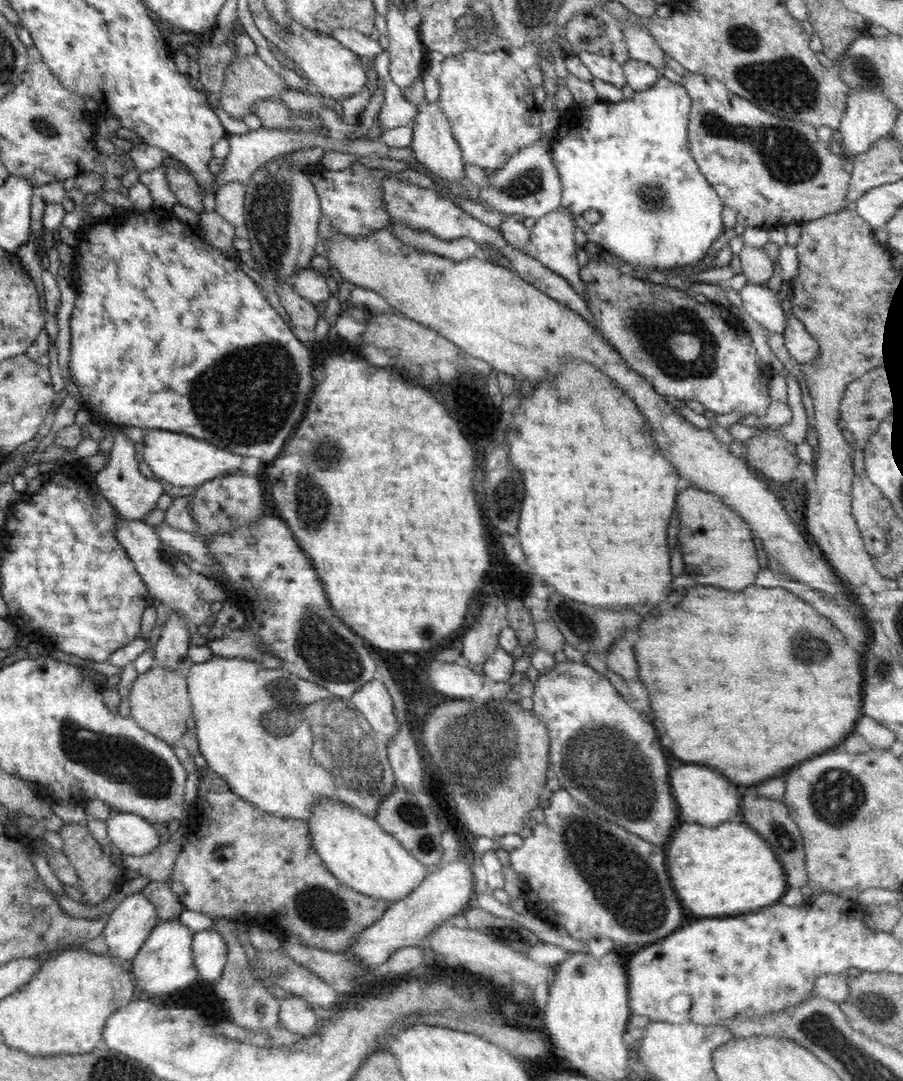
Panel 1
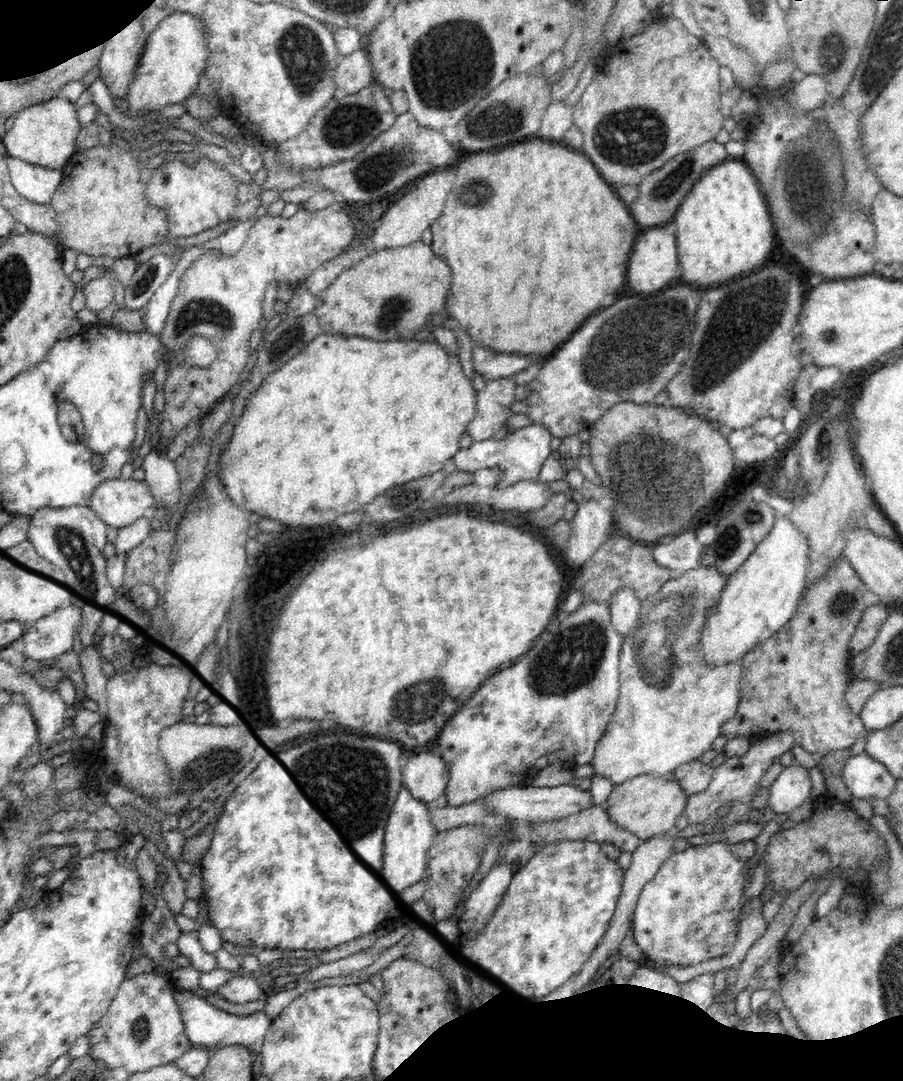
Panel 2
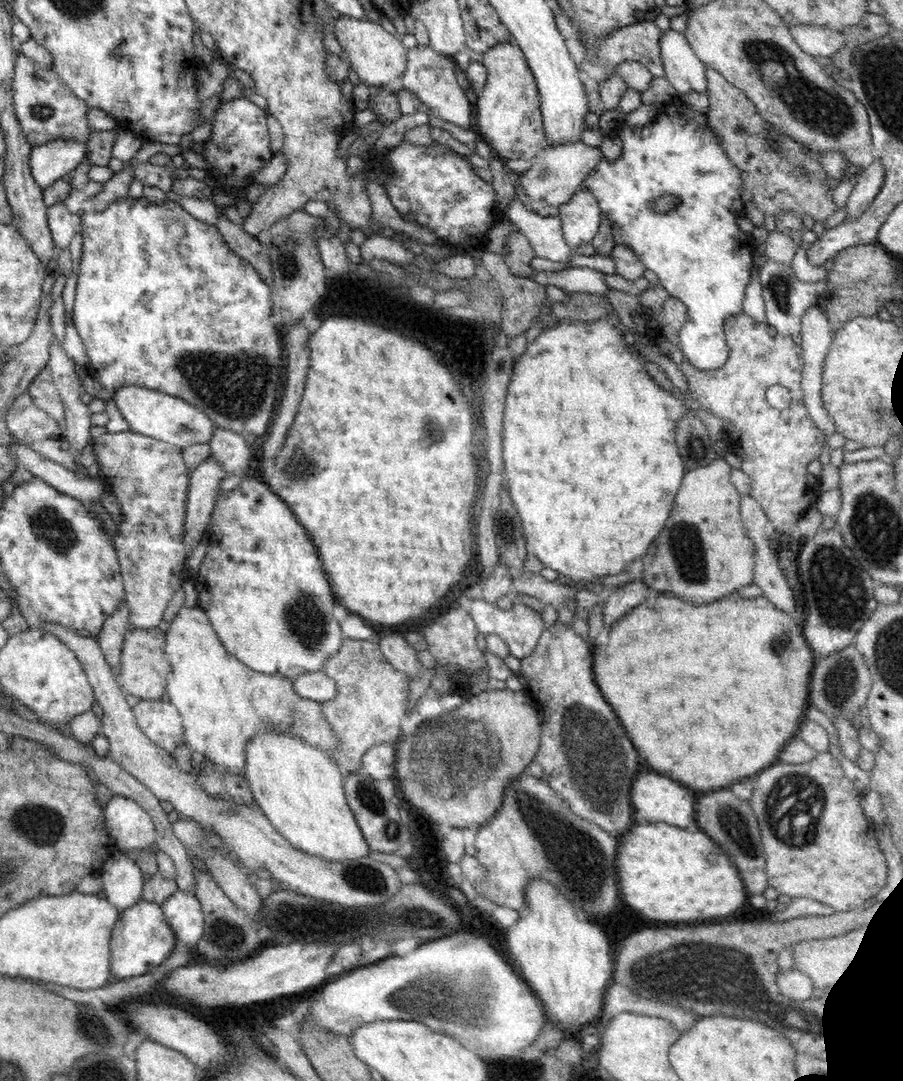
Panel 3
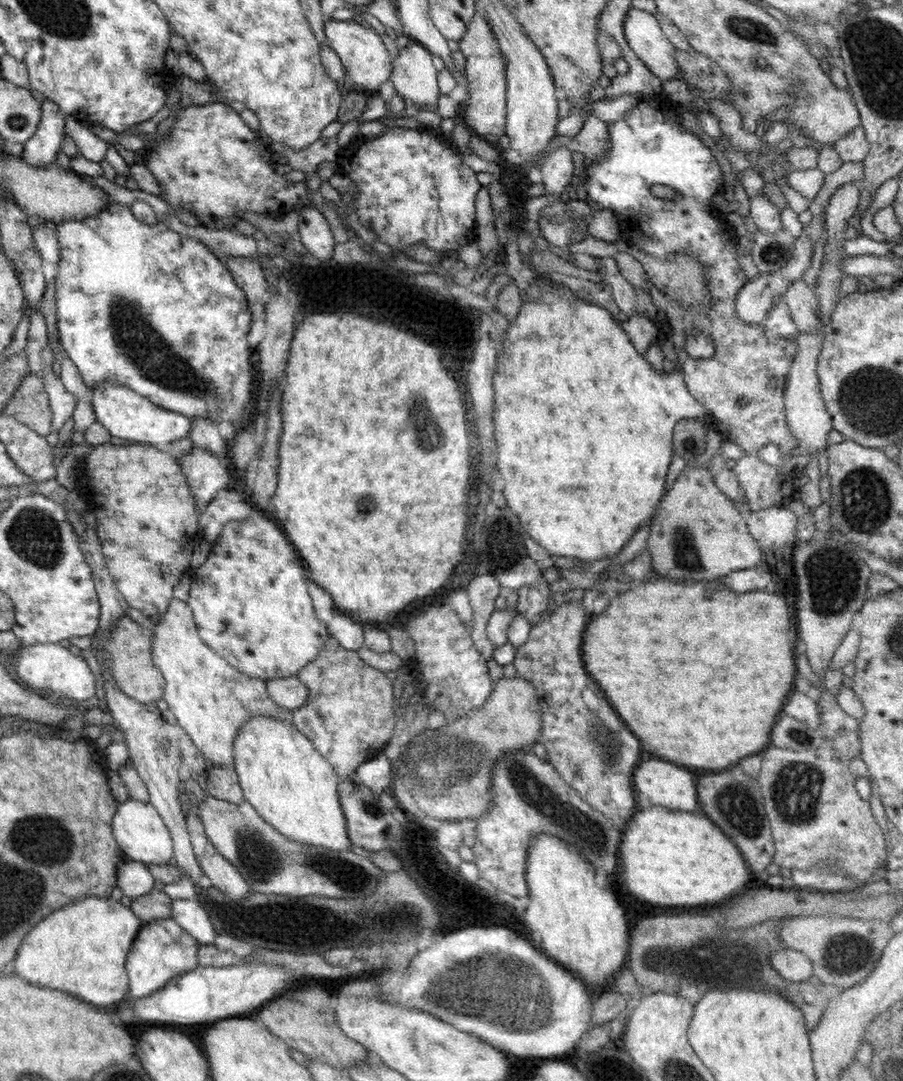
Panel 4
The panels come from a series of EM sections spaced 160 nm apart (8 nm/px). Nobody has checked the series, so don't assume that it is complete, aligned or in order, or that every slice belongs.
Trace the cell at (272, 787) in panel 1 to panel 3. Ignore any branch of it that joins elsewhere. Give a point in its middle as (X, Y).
(223, 703)

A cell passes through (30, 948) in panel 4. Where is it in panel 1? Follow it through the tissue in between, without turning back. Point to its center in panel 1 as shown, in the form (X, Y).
(63, 1012)

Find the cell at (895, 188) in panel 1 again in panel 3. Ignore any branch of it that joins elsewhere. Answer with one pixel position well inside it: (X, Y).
(894, 235)

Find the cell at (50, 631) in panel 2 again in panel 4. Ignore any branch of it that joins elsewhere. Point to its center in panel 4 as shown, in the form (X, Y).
(413, 75)

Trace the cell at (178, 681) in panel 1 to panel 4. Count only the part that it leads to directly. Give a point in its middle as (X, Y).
(131, 645)

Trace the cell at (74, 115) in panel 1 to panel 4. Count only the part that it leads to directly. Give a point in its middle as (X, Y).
(13, 111)

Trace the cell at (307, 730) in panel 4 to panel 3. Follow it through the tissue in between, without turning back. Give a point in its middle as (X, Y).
(372, 695)

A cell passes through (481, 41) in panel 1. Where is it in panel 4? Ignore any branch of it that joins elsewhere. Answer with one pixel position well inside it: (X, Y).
(453, 8)

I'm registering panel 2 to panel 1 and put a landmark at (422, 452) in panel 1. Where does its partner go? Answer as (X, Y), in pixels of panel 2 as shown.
(358, 590)

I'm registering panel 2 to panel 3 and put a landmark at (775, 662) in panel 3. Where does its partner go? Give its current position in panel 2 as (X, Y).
(489, 200)

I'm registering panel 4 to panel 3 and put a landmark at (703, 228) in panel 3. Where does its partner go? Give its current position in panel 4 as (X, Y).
(686, 214)

